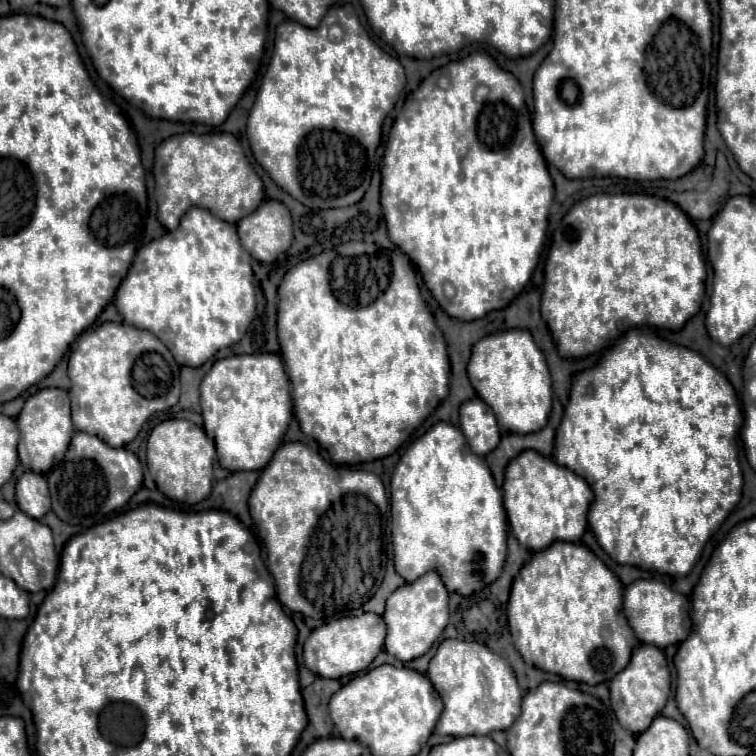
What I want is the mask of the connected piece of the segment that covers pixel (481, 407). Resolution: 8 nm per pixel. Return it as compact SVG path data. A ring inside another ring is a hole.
M480 397L468 399L460 405L460 429L472 451L480 457L490 453L500 441L496 417Z

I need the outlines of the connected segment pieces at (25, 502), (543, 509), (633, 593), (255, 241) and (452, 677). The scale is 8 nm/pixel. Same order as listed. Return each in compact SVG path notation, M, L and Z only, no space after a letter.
M26 471L16 483L16 503L34 519L40 519L50 511L50 493L44 475L36 475L34 471Z
M522 451L506 467L502 491L512 533L522 547L540 551L554 541L580 541L586 529L586 513L594 495L588 483L584 483L584 479L580 479L580 475L574 471L568 471L568 467L560 467L550 457L536 451Z
M638 579L624 589L624 613L630 627L642 643L652 643L660 649L682 643L690 631L684 629L684 617L688 611L688 601L682 593L666 587L654 579Z
M266 199L252 215L240 219L238 237L256 261L270 263L292 243L290 211L284 203Z
M444 639L438 645L436 655L430 659L428 667L428 679L432 681L434 689L444 701L444 711L436 723L438 735L452 735L452 737L464 737L464 735L486 735L490 731L504 731L508 729L518 717L520 717L520 701L522 693L516 681L516 675L510 667L510 663L494 653L484 643L476 641L460 641L460 639Z

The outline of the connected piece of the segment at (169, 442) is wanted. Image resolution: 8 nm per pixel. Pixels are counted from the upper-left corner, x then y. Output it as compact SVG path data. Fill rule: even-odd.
M166 419L158 423L148 437L148 471L156 481L160 493L184 503L200 503L210 495L213 463L216 460L214 441L202 427L186 419Z

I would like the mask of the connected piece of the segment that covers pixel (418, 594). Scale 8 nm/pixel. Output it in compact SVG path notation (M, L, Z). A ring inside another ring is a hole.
M428 571L420 579L416 579L416 583L406 583L398 587L388 597L386 611L382 617L388 627L386 651L392 657L400 659L402 663L408 663L424 655L448 625L448 591L440 575L436 575L436 571Z

